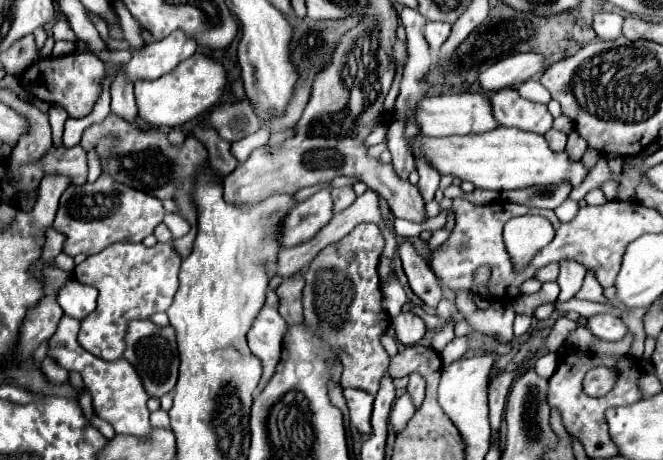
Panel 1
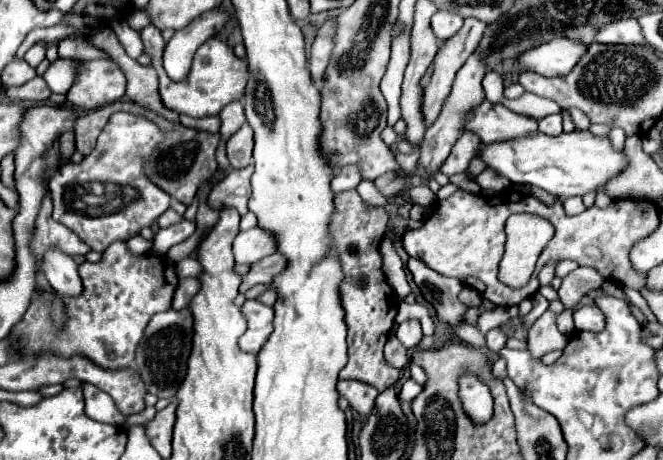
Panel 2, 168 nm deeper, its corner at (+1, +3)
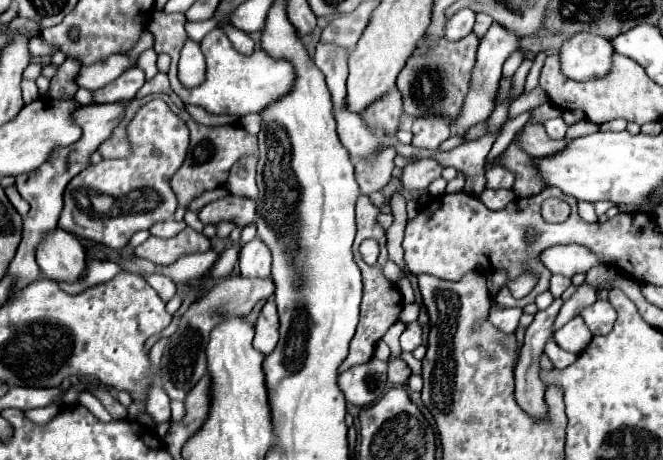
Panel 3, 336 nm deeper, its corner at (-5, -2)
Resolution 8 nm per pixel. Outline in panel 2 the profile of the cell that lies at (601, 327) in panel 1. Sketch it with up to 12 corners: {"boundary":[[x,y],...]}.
{"boundary":[[591,302],[575,310],[575,330],[601,332],[605,314]]}

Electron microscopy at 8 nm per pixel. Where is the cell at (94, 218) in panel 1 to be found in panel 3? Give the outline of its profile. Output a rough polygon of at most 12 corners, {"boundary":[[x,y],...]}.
{"boundary":[[153,99],[129,157],[65,189],[61,229],[109,249],[173,217],[187,125]]}

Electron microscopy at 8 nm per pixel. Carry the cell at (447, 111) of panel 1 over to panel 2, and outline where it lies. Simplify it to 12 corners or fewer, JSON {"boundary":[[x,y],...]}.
{"boundary":[[485,100],[465,130],[483,144],[535,134],[537,120]]}

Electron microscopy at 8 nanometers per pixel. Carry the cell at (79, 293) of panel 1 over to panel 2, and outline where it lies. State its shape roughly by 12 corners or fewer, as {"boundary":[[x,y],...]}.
{"boundary":[[49,248],[39,266],[63,296],[83,292],[73,256]]}

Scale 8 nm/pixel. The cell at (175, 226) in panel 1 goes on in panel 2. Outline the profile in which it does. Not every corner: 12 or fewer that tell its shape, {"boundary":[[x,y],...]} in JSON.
{"boundary":[[195,222],[161,228],[153,240],[155,254],[167,250],[195,232]]}

